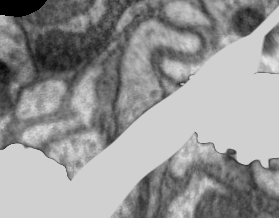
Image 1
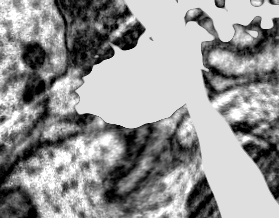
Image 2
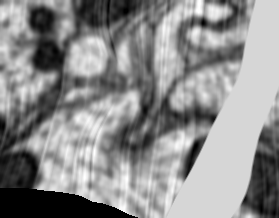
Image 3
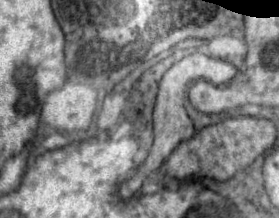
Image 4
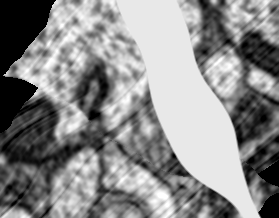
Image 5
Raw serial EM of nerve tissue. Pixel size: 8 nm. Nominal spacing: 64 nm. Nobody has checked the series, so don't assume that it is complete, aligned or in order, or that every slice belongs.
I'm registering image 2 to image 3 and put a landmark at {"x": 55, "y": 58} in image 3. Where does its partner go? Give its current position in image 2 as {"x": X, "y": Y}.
{"x": 40, "y": 93}

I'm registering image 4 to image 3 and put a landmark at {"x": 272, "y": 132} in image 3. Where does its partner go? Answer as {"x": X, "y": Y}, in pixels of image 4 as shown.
{"x": 232, "y": 177}

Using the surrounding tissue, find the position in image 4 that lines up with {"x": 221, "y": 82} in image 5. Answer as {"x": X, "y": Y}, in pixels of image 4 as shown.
{"x": 78, "y": 102}

